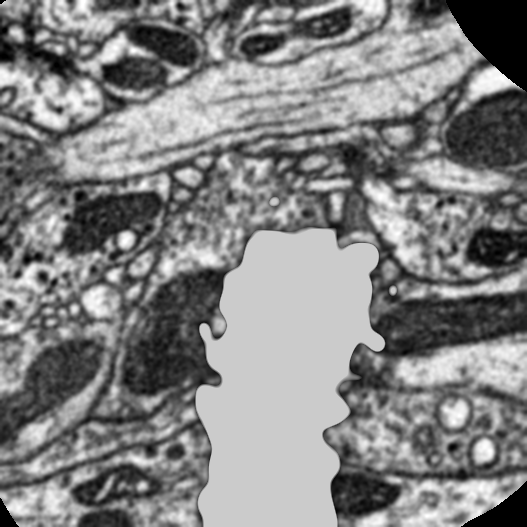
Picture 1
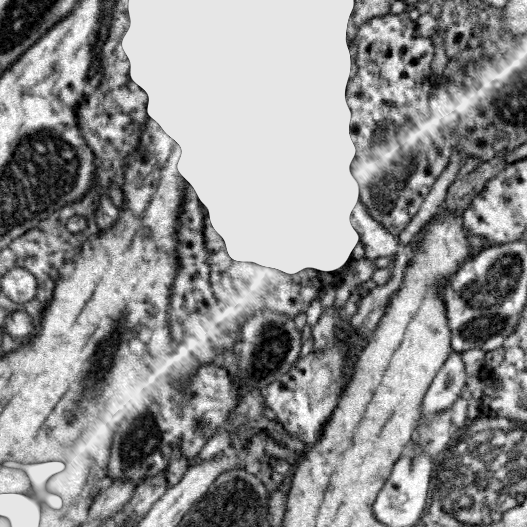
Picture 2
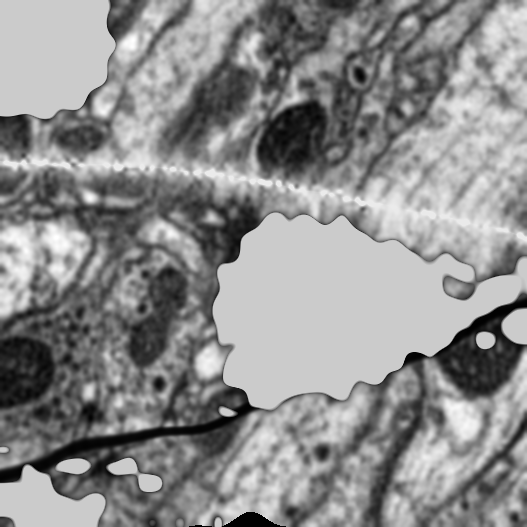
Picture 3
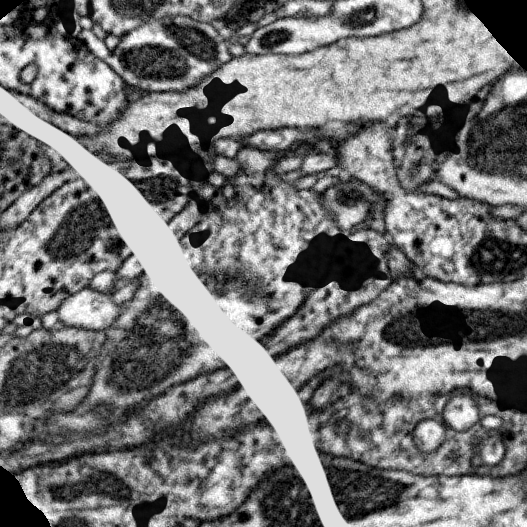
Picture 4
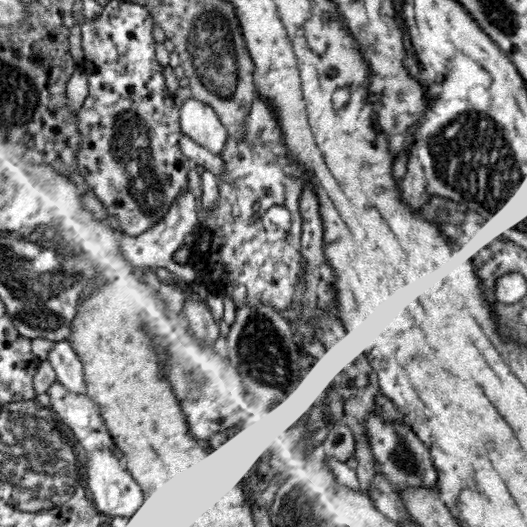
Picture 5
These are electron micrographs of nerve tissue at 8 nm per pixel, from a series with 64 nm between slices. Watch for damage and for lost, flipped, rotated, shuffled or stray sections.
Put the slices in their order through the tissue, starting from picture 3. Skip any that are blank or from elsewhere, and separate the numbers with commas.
3, 5, 2, 4, 1

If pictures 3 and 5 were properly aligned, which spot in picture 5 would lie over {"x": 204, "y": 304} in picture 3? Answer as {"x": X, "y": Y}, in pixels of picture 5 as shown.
{"x": 189, "y": 181}

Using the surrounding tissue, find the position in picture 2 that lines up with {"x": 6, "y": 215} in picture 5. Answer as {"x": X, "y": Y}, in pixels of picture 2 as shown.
{"x": 508, "y": 228}

